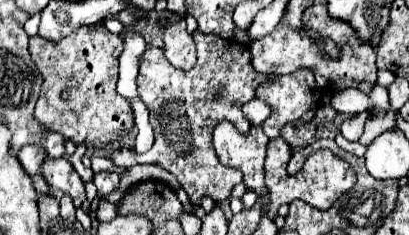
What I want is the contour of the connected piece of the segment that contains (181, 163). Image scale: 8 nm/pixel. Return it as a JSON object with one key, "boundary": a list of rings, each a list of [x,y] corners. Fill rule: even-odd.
{"boundary":[[[195,31],[193,39],[197,43],[197,63],[189,71],[177,69],[165,61],[161,47],[147,47],[139,61],[137,89],[149,109],[155,143],[144,154],[121,147],[111,155],[111,159],[119,167],[130,168],[147,163],[171,171],[187,191],[191,203],[199,205],[203,195],[209,195],[213,201],[229,199],[231,189],[241,183],[243,173],[239,169],[219,163],[211,145],[211,133],[221,121],[233,123],[235,129],[251,129],[251,123],[243,117],[241,105],[251,101],[257,83],[261,83],[261,79],[271,79],[271,75],[259,75],[251,67],[249,49],[237,41],[219,35],[205,35],[201,31]]]}

